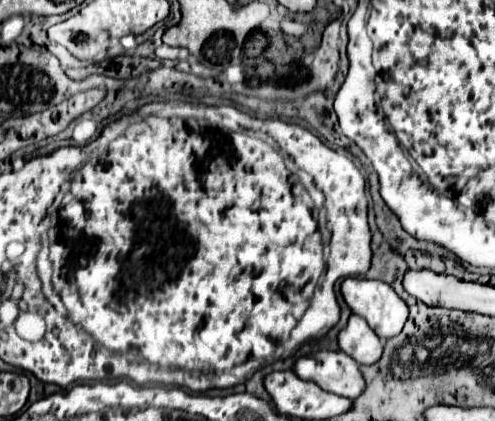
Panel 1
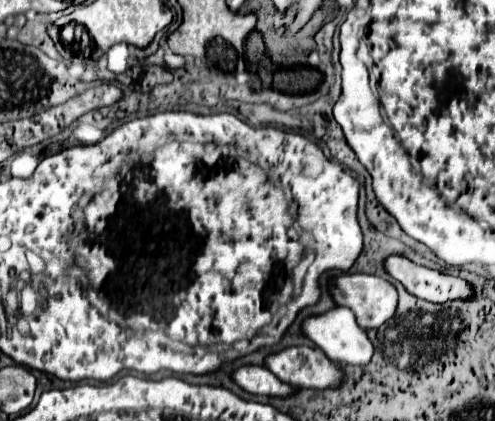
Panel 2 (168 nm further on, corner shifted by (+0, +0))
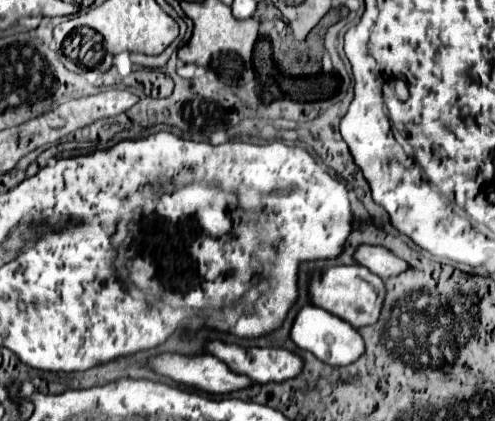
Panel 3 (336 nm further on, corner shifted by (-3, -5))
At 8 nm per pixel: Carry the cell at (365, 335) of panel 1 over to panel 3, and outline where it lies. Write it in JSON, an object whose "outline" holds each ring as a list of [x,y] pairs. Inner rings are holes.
{"outline":[[[303,306],[293,322],[291,328],[291,340],[301,348],[301,350],[309,350],[313,352],[319,360],[323,360],[329,366],[349,366],[353,364],[357,358],[361,358],[361,354],[365,352],[365,344],[361,334],[349,326],[349,322],[343,322],[341,318],[329,314],[327,310],[321,310],[317,306]]]}

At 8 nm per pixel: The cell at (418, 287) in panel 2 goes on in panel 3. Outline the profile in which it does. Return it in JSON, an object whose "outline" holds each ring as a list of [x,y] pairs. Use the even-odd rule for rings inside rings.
{"outline":[[[361,246],[355,252],[355,260],[383,280],[391,276],[399,276],[411,268],[403,258],[395,256],[391,250],[381,246]]]}

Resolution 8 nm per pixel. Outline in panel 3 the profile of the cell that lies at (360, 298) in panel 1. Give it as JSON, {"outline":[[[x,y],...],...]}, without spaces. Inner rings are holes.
{"outline":[[[359,264],[333,266],[333,268],[325,270],[323,274],[315,274],[309,284],[309,292],[311,292],[311,300],[315,306],[339,316],[341,320],[355,326],[357,330],[377,322],[377,318],[381,316],[383,300],[385,300],[383,280]]]}

